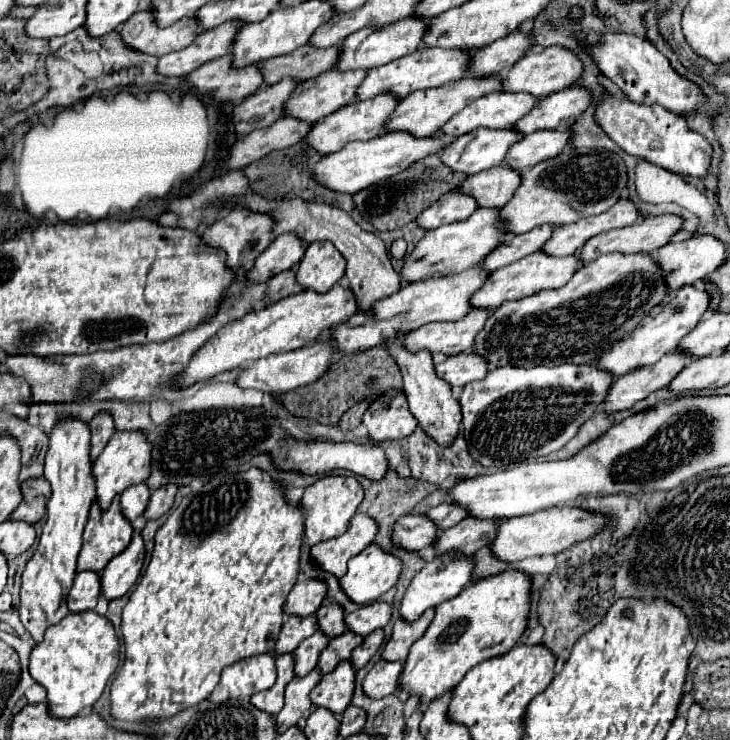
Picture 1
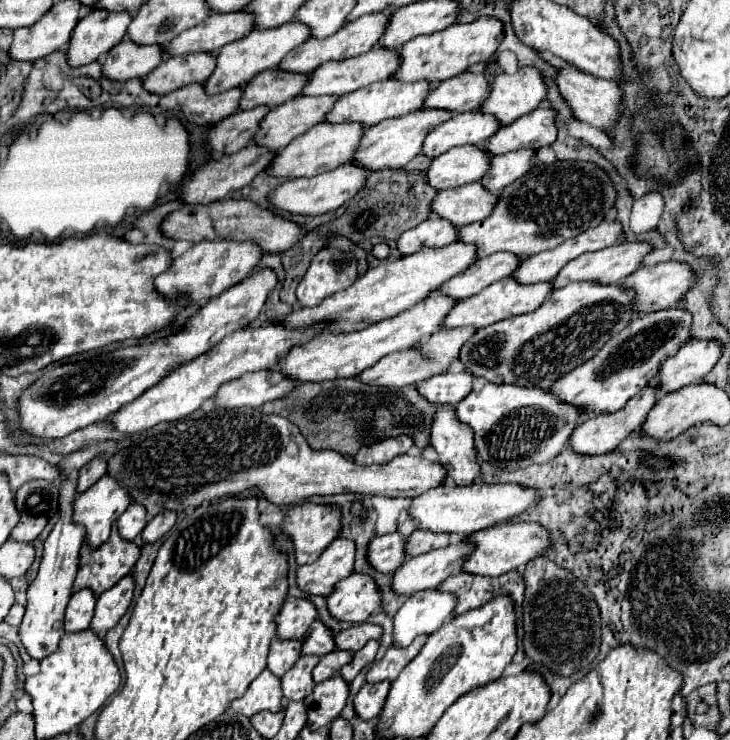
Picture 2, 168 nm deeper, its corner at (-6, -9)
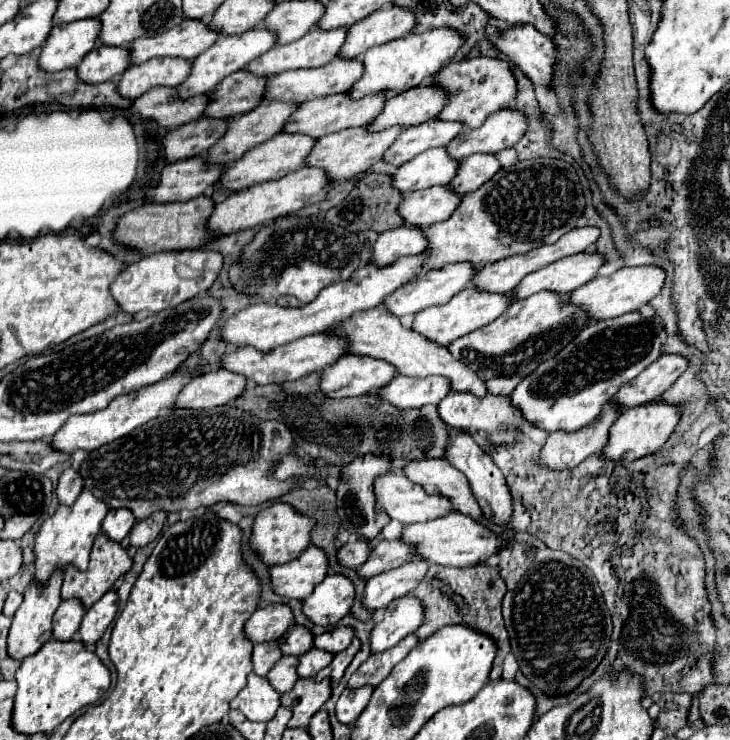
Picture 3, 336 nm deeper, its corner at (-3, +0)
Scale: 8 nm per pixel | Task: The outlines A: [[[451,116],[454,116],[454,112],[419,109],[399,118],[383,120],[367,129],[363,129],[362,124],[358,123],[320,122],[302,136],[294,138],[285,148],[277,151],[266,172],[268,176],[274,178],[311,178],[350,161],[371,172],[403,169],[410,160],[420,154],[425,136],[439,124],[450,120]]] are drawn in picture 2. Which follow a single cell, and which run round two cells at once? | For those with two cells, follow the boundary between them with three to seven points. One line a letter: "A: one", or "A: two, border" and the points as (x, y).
A: two, border (364, 129), (351, 157), (352, 160)

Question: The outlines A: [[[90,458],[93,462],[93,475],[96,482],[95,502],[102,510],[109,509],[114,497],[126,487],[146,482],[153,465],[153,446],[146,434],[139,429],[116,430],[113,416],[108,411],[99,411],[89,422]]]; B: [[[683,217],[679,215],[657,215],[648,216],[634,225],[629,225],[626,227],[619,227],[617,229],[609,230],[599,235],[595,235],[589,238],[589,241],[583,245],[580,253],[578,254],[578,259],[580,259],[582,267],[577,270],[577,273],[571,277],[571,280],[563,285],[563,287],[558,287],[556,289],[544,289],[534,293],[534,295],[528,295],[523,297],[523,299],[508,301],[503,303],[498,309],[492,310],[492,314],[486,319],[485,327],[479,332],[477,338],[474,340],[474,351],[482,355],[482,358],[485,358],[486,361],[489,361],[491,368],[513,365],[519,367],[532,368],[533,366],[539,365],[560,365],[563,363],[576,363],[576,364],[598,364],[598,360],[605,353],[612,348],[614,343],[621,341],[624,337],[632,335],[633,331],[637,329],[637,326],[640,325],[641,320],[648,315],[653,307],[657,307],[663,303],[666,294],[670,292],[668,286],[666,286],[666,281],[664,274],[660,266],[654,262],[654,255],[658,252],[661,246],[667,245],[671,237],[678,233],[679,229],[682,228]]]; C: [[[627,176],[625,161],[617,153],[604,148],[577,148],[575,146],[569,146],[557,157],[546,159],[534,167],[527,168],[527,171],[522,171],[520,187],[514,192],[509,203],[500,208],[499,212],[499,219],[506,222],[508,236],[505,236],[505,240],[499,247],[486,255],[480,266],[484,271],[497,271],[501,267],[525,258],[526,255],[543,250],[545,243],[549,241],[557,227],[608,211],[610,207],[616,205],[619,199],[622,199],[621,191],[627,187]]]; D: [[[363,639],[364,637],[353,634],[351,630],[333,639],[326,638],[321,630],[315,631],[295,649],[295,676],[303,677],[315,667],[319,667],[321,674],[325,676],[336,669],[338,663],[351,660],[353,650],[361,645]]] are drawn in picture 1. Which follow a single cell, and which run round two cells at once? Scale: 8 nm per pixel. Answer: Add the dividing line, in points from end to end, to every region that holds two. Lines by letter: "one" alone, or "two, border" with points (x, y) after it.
A: two, border (116, 430), (106, 445), (94, 460)
B: two, border (653, 255), (646, 252), (621, 253), (616, 251), (601, 254), (591, 261), (582, 264)
C: two, border (555, 228), (549, 223), (544, 223), (523, 233), (508, 234)
D: two, border (330, 639), (318, 656), (318, 666)

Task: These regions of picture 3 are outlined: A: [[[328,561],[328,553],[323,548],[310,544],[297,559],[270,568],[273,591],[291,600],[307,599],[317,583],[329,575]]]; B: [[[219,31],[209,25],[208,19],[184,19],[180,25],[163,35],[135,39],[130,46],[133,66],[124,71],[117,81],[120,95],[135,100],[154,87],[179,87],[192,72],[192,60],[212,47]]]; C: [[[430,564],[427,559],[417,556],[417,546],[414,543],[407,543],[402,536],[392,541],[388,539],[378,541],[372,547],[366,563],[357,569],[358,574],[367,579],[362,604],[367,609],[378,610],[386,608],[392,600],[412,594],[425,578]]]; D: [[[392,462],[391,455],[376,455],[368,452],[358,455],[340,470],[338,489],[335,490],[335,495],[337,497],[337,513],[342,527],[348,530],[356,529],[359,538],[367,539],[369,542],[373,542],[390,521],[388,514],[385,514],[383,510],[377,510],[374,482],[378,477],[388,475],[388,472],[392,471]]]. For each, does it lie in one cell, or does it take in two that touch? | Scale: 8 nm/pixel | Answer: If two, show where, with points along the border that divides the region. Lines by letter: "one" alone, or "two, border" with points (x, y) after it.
A: one
B: two, border (191, 60), (181, 56), (155, 56), (133, 65)
C: two, border (417, 556), (398, 566), (373, 575), (367, 580)
D: one

